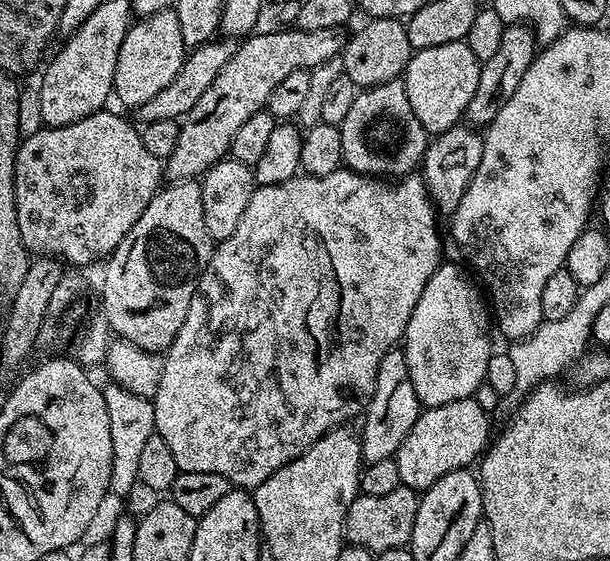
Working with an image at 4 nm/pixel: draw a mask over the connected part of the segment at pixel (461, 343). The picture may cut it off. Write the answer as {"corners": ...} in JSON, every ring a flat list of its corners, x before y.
{"corners":[[448,262,438,266,431,280,427,280,427,288,423,288,423,296,419,296,415,312,411,312,403,339,411,384,415,384,415,396,425,408,474,397,485,380,491,353,491,314,482,287,476,281,473,283,455,263]]}

